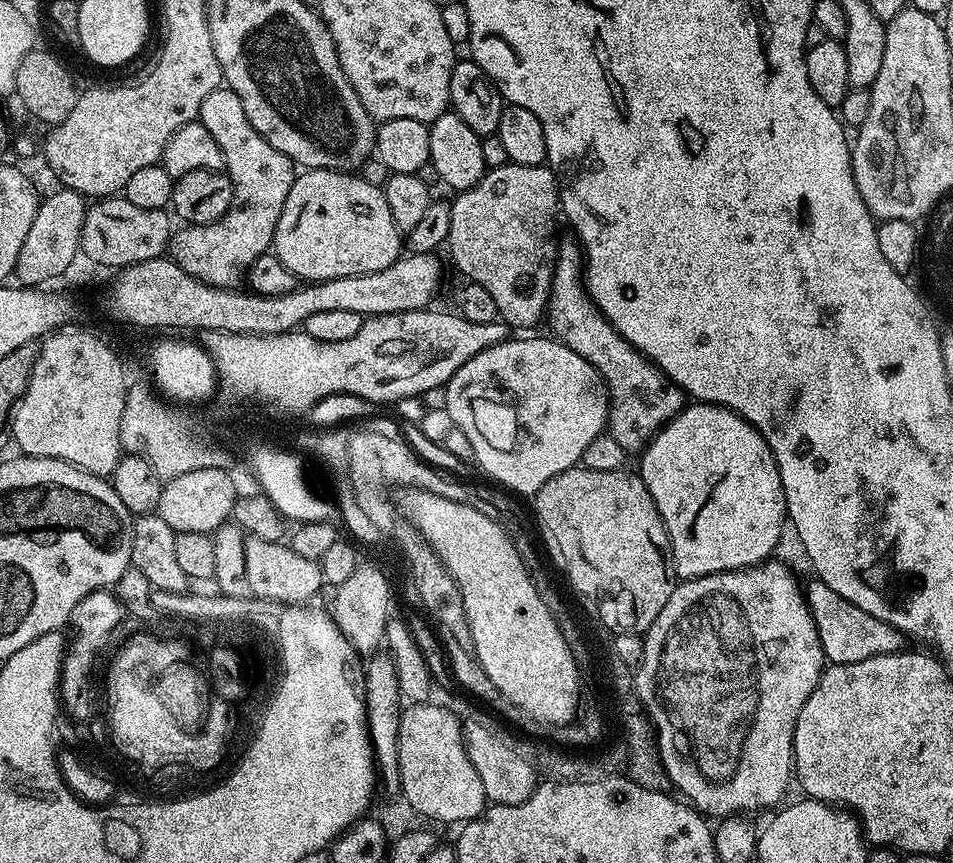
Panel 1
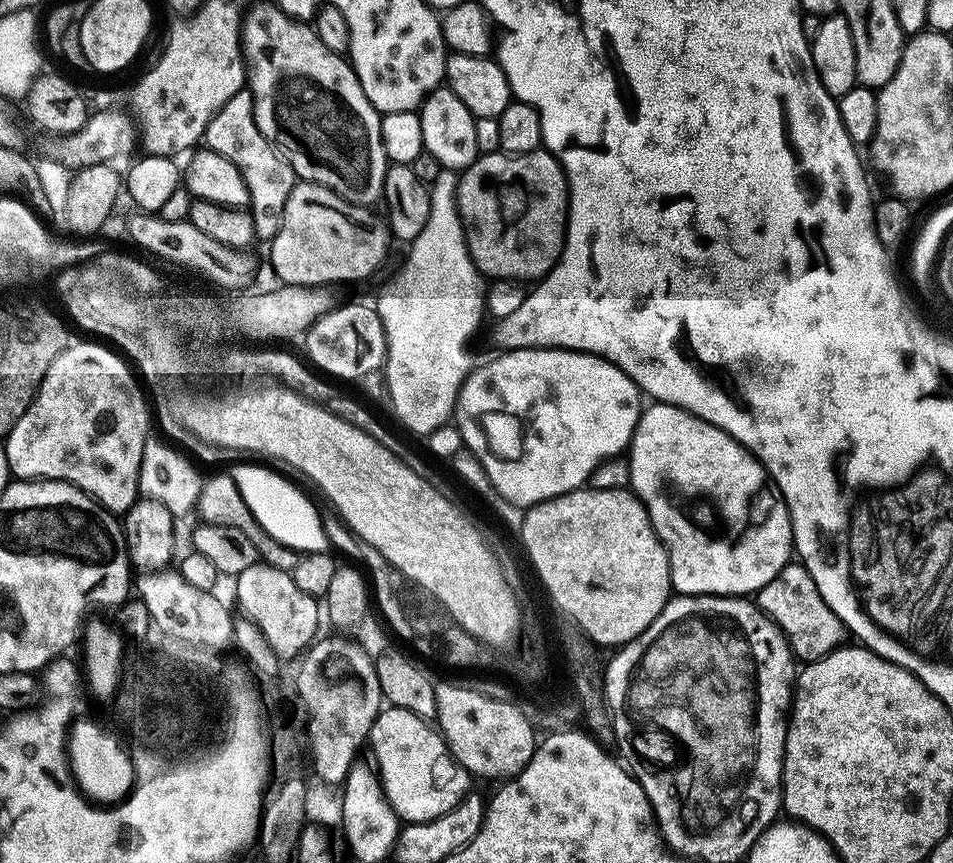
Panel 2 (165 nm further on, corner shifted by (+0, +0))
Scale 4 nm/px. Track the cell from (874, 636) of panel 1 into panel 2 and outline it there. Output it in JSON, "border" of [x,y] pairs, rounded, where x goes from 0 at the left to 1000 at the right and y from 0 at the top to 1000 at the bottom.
{"border":[[[828,651],[812,671],[792,687],[791,695],[822,729],[836,766],[861,765],[887,745],[888,729],[884,716],[879,716],[879,711],[867,702],[867,693],[858,688],[858,679],[854,679],[854,670],[850,670],[843,652]]]}

